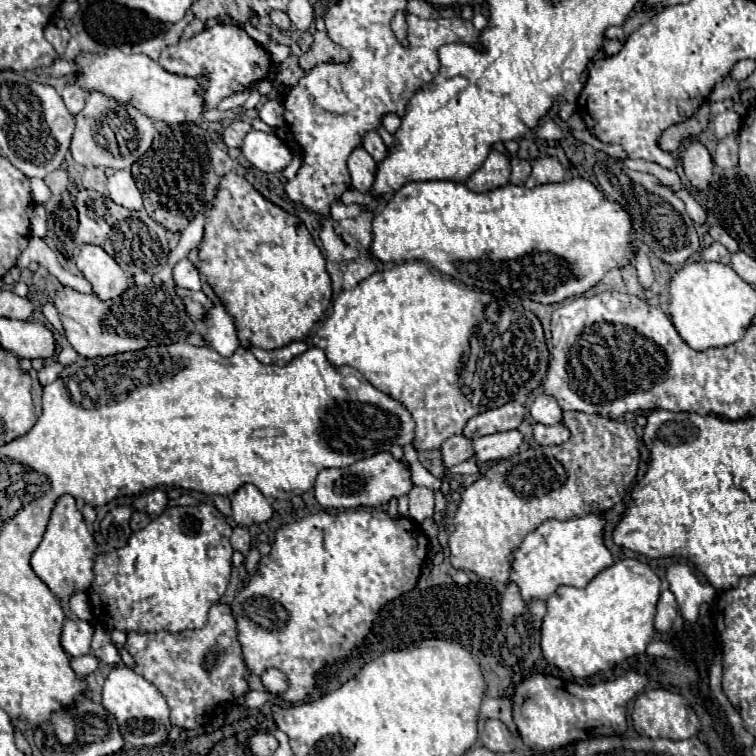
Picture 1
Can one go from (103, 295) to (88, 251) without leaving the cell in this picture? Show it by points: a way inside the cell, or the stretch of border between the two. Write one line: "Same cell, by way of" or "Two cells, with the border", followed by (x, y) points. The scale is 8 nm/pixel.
Same cell, by way of (101, 272)

